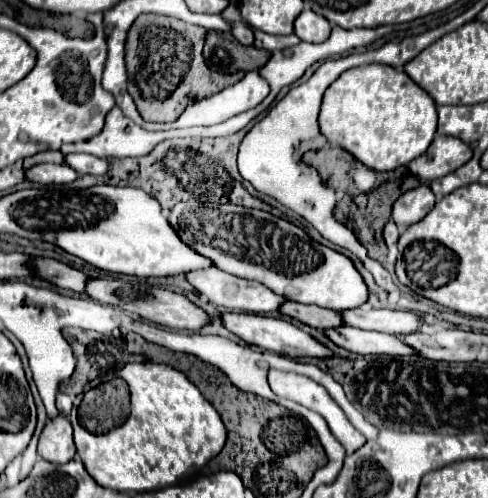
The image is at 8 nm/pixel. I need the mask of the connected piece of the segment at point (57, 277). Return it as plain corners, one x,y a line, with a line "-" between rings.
36,257
34,265
38,269
38,277
42,277
50,283
56,283
62,289
84,293
84,285
88,283
86,273
82,273
74,267
68,267
56,259
48,259
48,257

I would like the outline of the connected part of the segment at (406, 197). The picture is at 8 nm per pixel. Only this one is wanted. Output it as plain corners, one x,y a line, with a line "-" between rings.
418,187
418,189
406,191
394,203
392,221
400,229
406,229
418,223
424,215
428,215
432,207
434,207
434,193
430,191
430,187

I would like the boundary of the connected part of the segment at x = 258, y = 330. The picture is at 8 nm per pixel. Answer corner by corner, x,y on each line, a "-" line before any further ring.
224,313
224,325
228,331
244,339
246,343
258,345
262,349
286,355
286,357
316,357
316,359
328,359
334,357
332,349
328,349
324,343
314,339
310,333
294,327
290,321
284,319
274,319
266,315
254,315
254,313

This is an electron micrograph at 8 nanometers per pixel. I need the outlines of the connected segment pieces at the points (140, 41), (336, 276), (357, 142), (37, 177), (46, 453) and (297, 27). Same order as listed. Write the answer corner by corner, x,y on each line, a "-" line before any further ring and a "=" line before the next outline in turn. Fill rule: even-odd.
140,15
126,41
126,67
128,67
128,93
132,95
144,121
172,123
194,101
212,97
220,89
234,83
224,79
221,73
210,71
204,57
204,37
208,29
184,23
166,15
-
178,83
178,91
176,91
=
184,201
172,209
168,221
182,241
212,259
218,269
242,279
260,281
290,301
334,311
358,309
368,303
368,285
346,255
310,239
306,231
272,213
240,205
=
364,65
344,71
324,93
320,129
328,143
350,151
376,171
390,171
420,157
436,135
436,103
402,69
=
44,163
28,169
26,173
28,181
34,183
72,183
78,179
78,173
70,165
54,165
54,163
=
62,415
46,423
38,441
38,455
48,463
68,463
76,455
72,425
=
310,9
302,11
294,23
294,33
306,43
322,43
330,37
330,23
326,17
312,13

